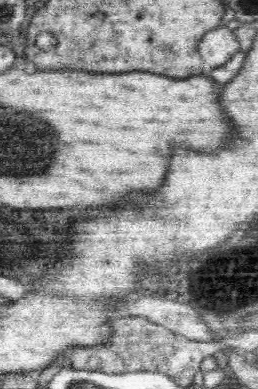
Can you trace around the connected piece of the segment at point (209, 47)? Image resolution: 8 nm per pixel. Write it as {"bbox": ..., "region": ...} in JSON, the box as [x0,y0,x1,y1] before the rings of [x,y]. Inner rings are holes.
{"bbox":[198,26,240,75],"region":[[[221,26],[202,36],[198,51],[203,59],[203,73],[207,75],[213,67],[223,66],[231,60],[231,57],[240,51],[240,44],[234,31]]]}

